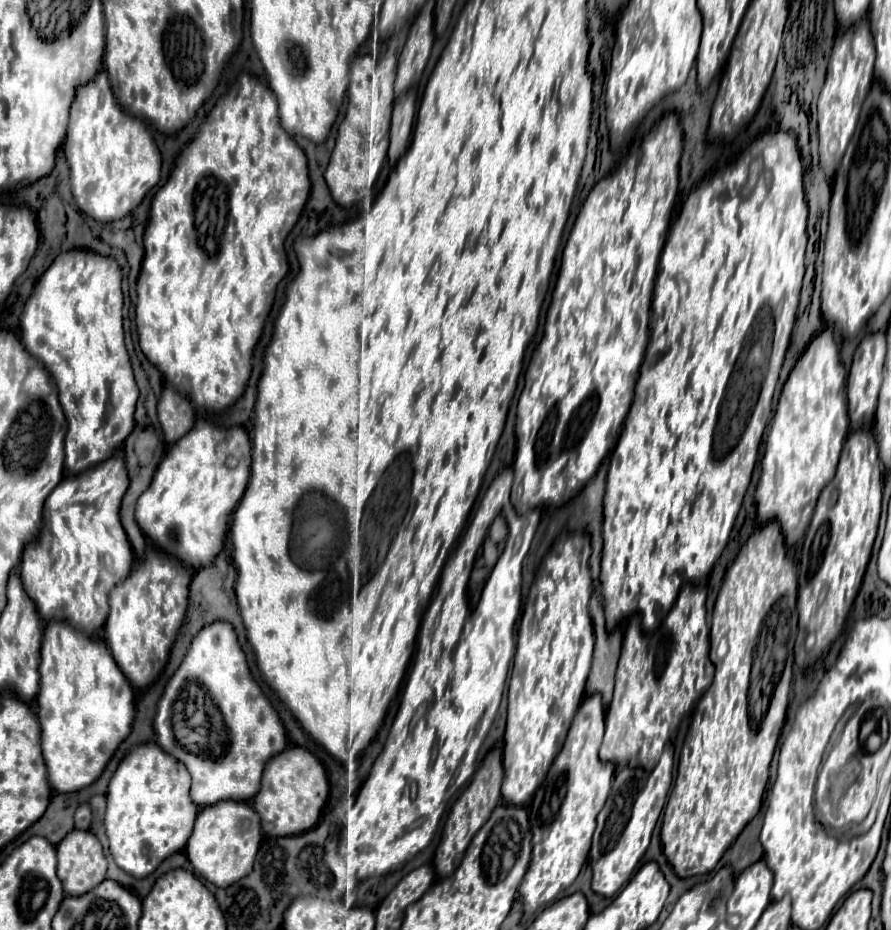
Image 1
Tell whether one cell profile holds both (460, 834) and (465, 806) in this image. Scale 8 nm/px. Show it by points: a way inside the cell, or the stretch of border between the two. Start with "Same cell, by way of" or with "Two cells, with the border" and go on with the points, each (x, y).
Same cell, by way of (457, 819)

